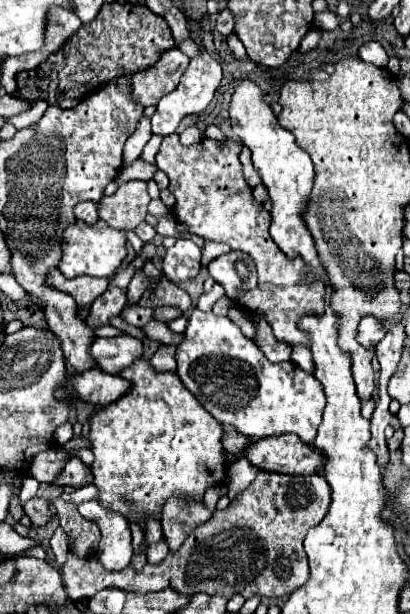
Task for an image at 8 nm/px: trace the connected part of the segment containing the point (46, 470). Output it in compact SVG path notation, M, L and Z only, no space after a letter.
M54 447L54 449L48 449L44 453L38 453L30 465L30 473L36 481L52 481L56 475L60 475L60 471L64 469L68 461L68 455Z

